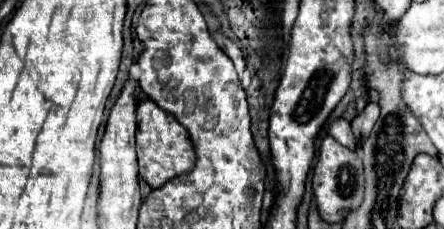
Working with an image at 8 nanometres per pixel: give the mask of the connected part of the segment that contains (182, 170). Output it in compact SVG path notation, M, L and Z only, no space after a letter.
M145 100L137 106L137 158L139 174L151 188L161 188L167 180L183 176L195 168L195 146L191 144L187 128L153 100Z

